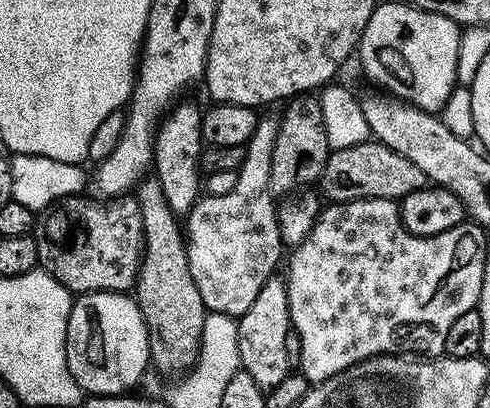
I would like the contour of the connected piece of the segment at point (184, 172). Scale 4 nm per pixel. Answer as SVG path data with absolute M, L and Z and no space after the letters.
M182 103L172 106L160 122L155 132L153 148L154 178L158 179L161 191L165 193L165 201L177 217L186 217L190 214L195 202L201 198L200 159L203 158L205 150L201 133L203 117L200 108L195 108L191 103Z

